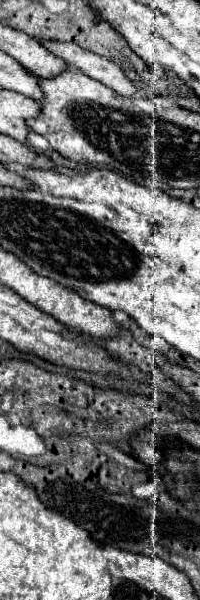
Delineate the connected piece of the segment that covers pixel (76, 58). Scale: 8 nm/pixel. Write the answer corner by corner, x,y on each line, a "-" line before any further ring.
43,39
39,43
55,57
69,63
69,67
83,71
85,75
93,77
95,81
101,81
103,85
111,87
113,91
117,91
121,95
129,95
129,97
139,95
139,89
123,75
123,71
121,71
121,67
117,67
117,63
103,59
101,55
89,53
75,43
63,43
63,41
53,41
53,39

